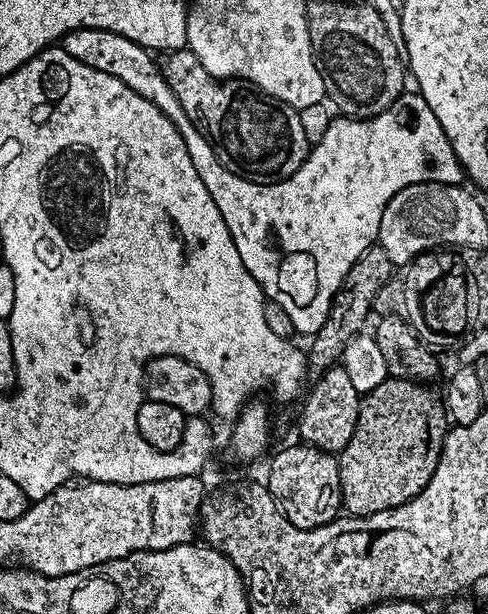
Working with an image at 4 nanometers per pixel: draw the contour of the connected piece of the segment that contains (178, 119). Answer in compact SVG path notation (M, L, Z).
M77 29L67 33L60 42L60 48L72 55L72 59L120 79L120 83L132 87L136 95L144 95L144 99L148 99L156 107L160 107L164 115L168 115L168 119L180 131L184 147L188 147L188 156L196 167L196 175L200 175L200 183L208 187L212 203L220 207L220 215L224 215L224 223L228 223L228 231L236 243L236 251L240 251L244 267L248 267L263 294L269 300L280 303L284 311L288 311L288 319L292 319L294 332L298 335L312 335L320 331L320 327L328 319L332 299L340 283L344 283L344 275L348 275L348 267L352 267L352 263L356 263L356 259L364 255L368 246L377 242L380 215L384 215L384 207L388 207L388 199L392 199L396 191L421 181L456 185L464 177L462 165L456 159L456 151L452 151L452 143L448 135L444 135L440 119L432 115L432 107L428 107L421 93L403 91L383 113L374 117L359 119L339 115L328 127L328 131L324 131L324 139L313 142L302 166L291 177L269 183L249 181L234 174L220 161L202 130L192 124L188 115L184 115L180 99L164 79L161 64L150 58L153 57L151 50L137 45L124 35L103 29Z

